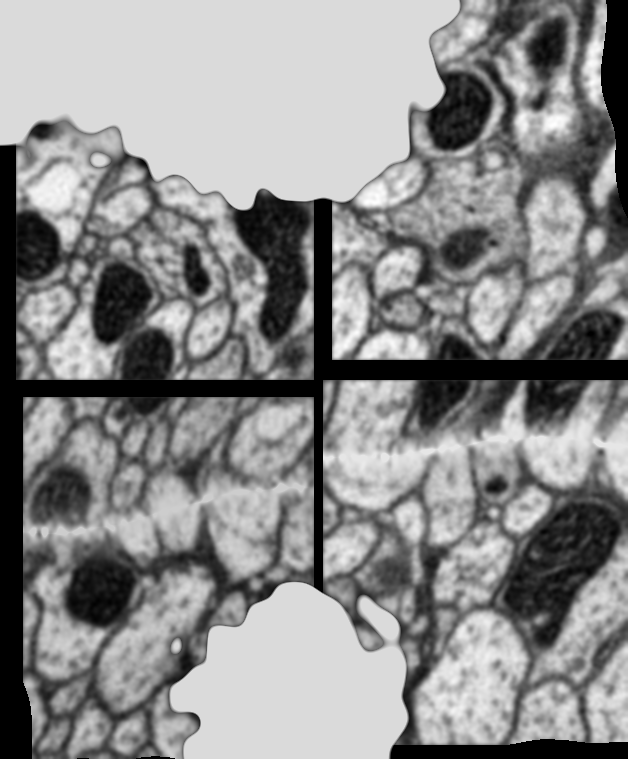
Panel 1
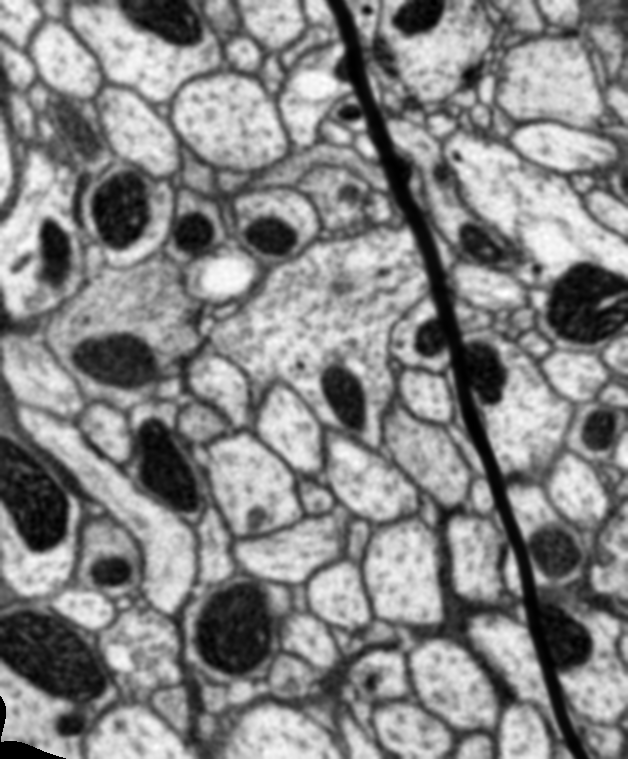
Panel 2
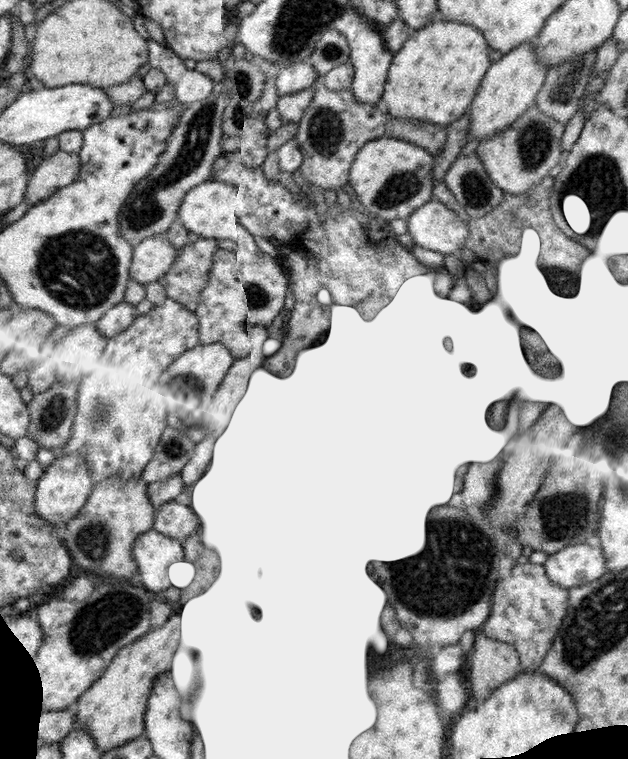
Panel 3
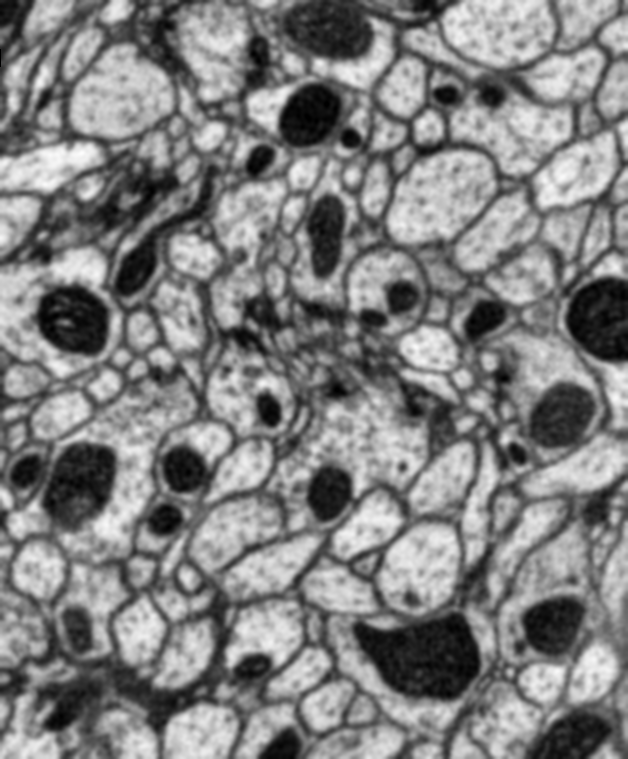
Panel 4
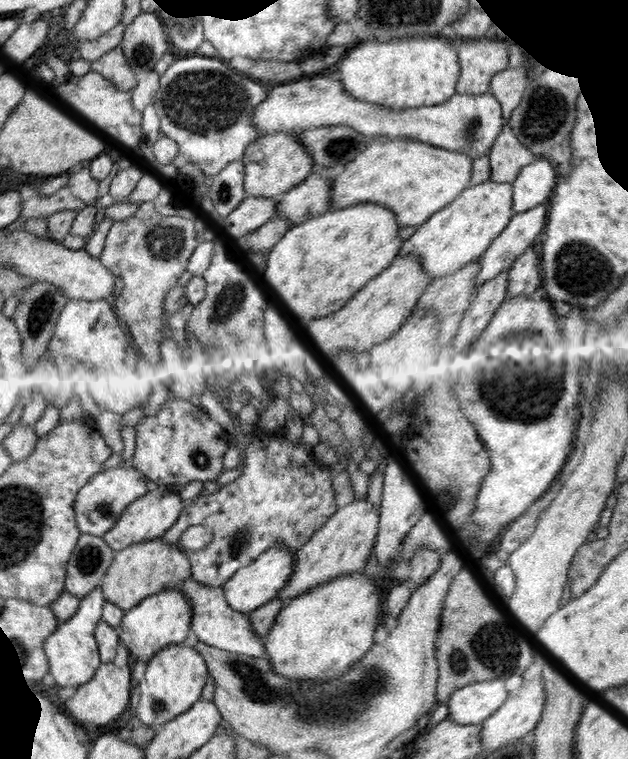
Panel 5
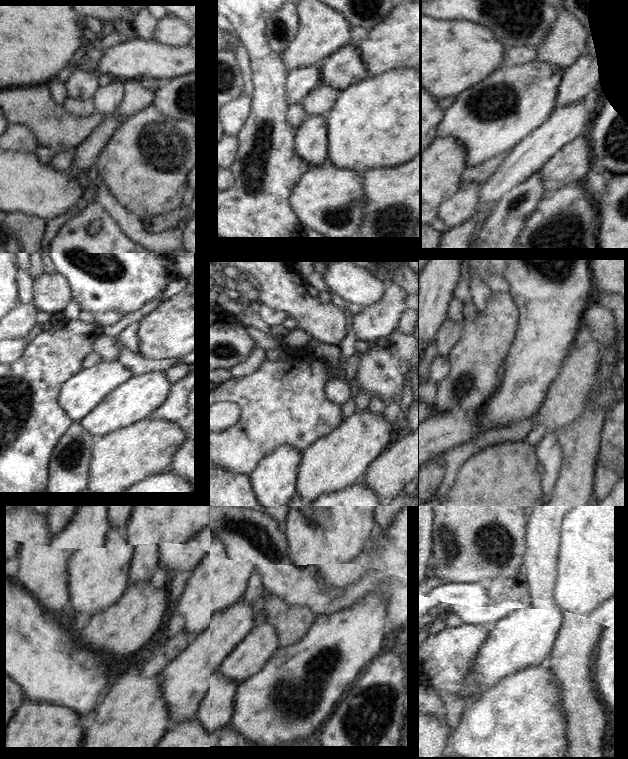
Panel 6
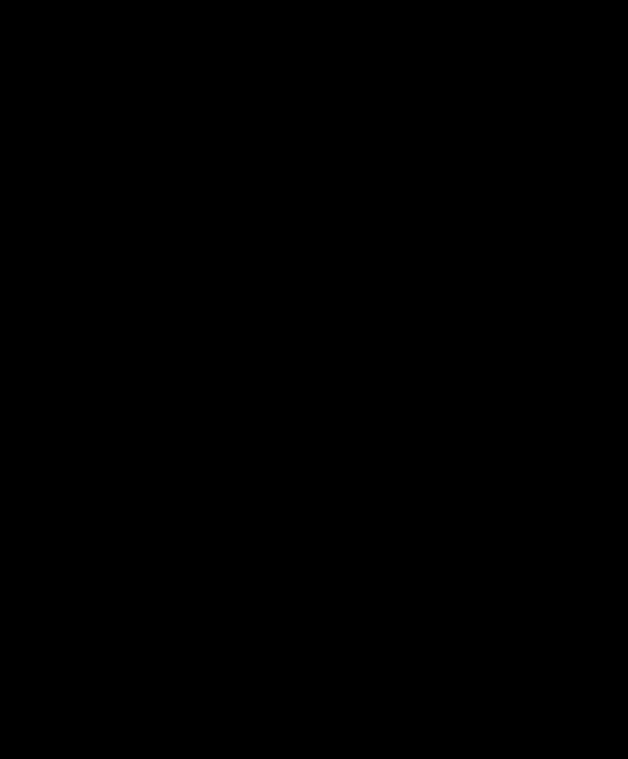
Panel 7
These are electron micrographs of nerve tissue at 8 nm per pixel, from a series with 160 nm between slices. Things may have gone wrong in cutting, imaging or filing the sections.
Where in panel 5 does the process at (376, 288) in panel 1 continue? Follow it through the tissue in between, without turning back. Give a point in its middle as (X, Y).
(343, 546)

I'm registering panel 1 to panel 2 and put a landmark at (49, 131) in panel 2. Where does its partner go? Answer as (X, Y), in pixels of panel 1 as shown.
(537, 27)

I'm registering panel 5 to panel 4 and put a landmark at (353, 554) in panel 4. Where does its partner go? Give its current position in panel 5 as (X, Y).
(259, 591)

